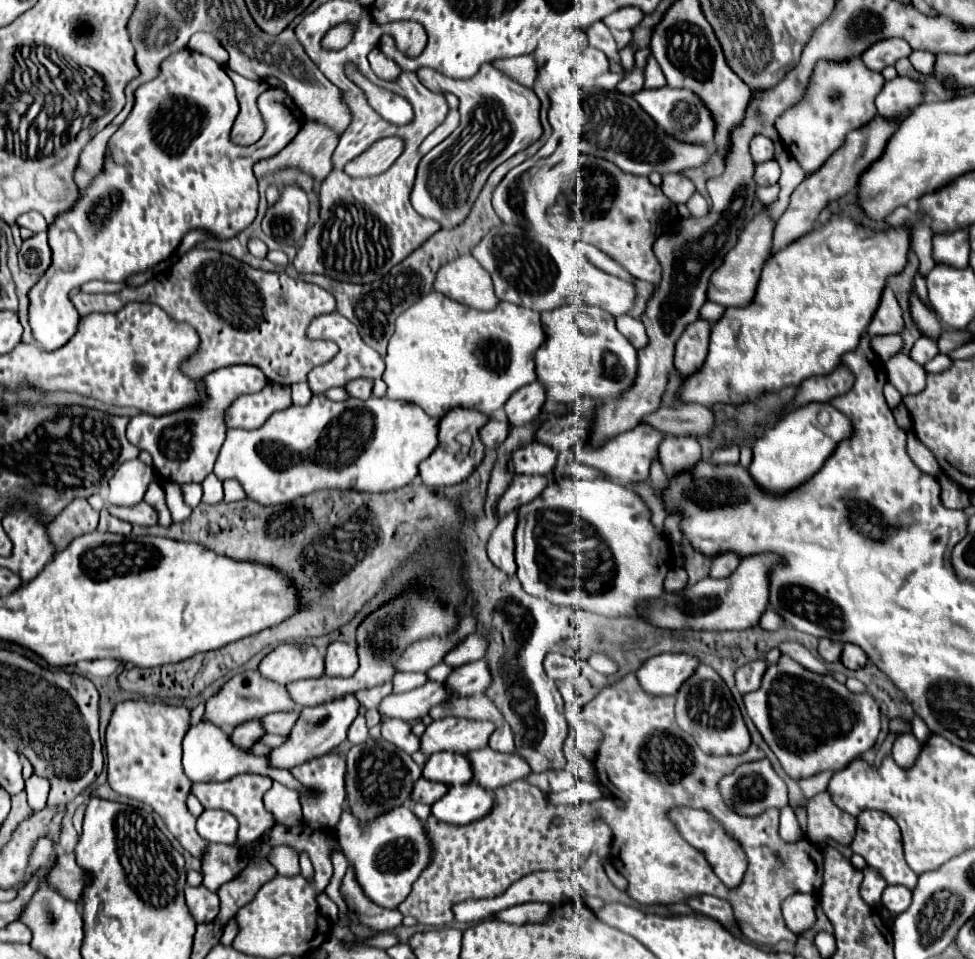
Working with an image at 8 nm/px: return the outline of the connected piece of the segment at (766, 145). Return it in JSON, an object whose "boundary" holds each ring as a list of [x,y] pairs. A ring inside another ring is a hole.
{"boundary":[[[756,134],[750,142],[750,154],[752,154],[752,160],[754,162],[764,162],[764,160],[772,160],[774,158],[774,146],[772,146],[772,140],[762,136],[762,134]]]}

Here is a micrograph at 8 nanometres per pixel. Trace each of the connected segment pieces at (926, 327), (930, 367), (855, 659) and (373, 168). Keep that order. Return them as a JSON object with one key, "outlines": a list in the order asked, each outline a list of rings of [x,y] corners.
{"outlines":[[[[910,292],[910,314],[912,314],[914,324],[922,332],[922,336],[928,336],[934,342],[940,338],[942,326],[940,326],[936,314],[928,306],[924,306],[924,302],[918,298],[916,292]]],[[[936,354],[924,368],[926,368],[926,372],[942,372],[942,370],[946,370],[950,366],[952,366],[952,358],[950,356]]],[[[846,644],[844,650],[842,650],[842,658],[840,658],[840,660],[842,660],[842,664],[844,664],[846,668],[850,668],[850,670],[858,670],[858,668],[862,668],[862,666],[868,662],[864,650],[858,648],[856,644]]],[[[380,138],[372,142],[368,150],[364,150],[360,156],[350,160],[346,164],[346,172],[350,176],[376,176],[392,166],[396,156],[402,152],[402,140],[400,138]]]]}

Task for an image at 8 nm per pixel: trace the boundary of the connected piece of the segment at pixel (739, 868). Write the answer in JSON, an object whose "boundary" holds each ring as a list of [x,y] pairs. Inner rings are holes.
{"boundary":[[[676,806],[668,812],[668,818],[676,824],[678,832],[682,834],[682,838],[686,842],[690,842],[692,846],[696,846],[698,850],[706,856],[708,863],[712,866],[715,874],[720,877],[721,881],[728,888],[735,888],[742,880],[742,874],[747,869],[747,858],[744,852],[740,852],[740,846],[724,832],[724,828],[720,824],[716,824],[706,812],[702,810],[692,810],[692,808],[682,808]]]}

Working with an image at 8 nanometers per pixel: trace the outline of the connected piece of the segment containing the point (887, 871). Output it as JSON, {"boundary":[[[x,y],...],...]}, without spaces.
{"boundary":[[[864,810],[860,816],[858,816],[858,832],[856,832],[856,838],[854,842],[850,844],[850,848],[860,854],[868,866],[876,868],[882,878],[888,882],[888,884],[902,884],[910,890],[916,888],[916,880],[918,876],[908,868],[906,860],[904,860],[904,854],[902,854],[902,838],[900,838],[900,828],[898,824],[884,812],[878,812],[878,810]]]}

